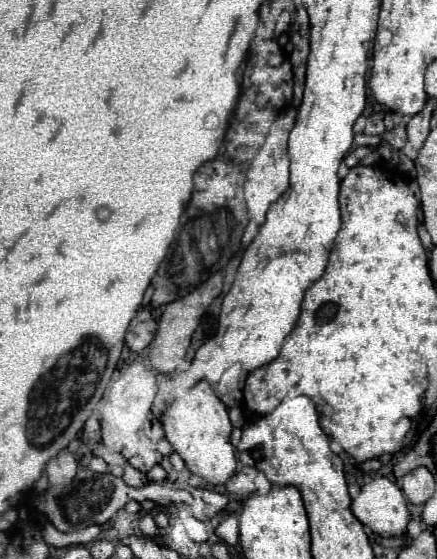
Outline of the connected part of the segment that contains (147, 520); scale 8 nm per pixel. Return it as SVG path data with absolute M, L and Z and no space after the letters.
M143 512L141 518L139 518L139 530L141 530L141 534L147 536L147 538L153 538L153 540L159 538L159 528L157 528L153 516L147 514L147 512Z

